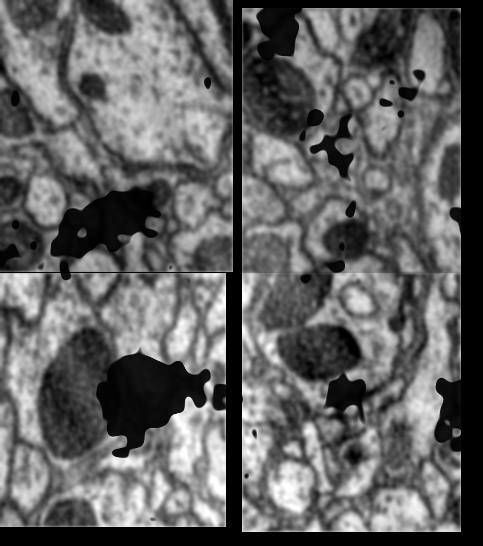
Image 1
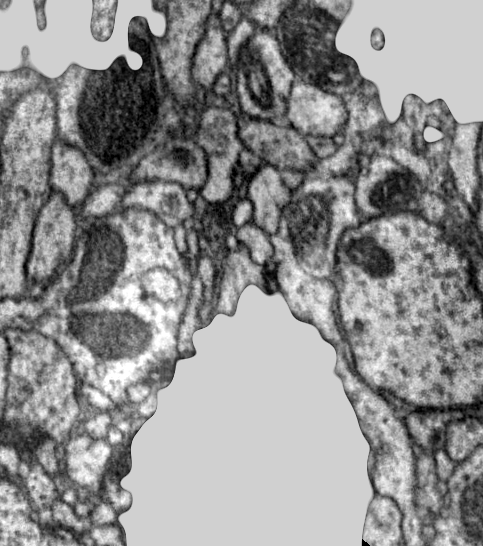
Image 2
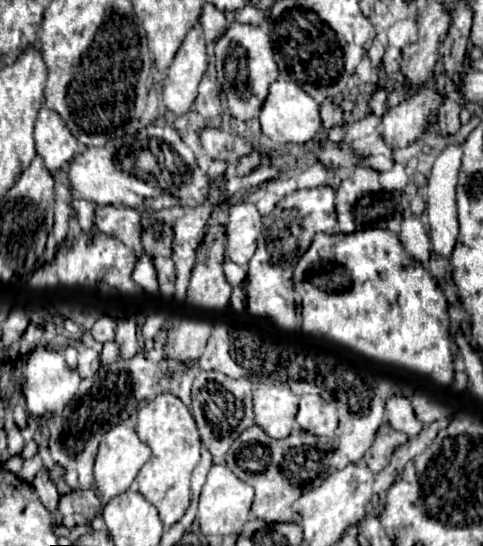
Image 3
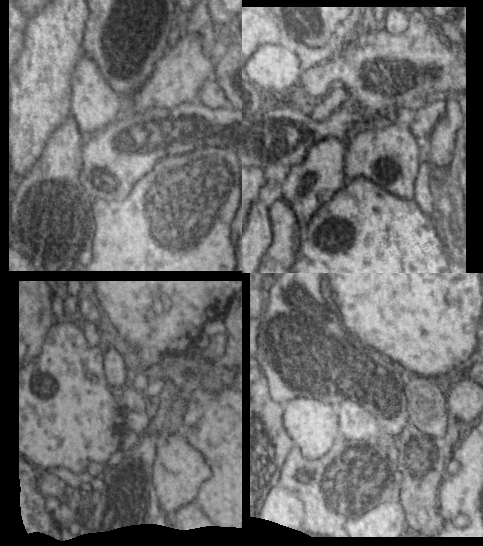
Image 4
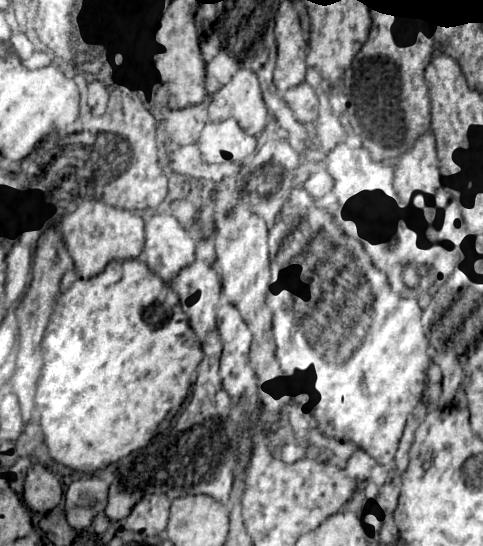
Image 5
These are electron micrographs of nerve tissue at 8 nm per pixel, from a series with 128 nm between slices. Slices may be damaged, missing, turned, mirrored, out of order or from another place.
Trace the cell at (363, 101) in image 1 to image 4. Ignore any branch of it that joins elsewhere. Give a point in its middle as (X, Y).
(396, 20)

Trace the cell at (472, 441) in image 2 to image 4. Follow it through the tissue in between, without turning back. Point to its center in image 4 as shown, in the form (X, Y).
(467, 399)

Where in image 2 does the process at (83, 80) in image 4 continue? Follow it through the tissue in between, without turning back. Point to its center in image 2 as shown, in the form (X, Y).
(73, 175)

